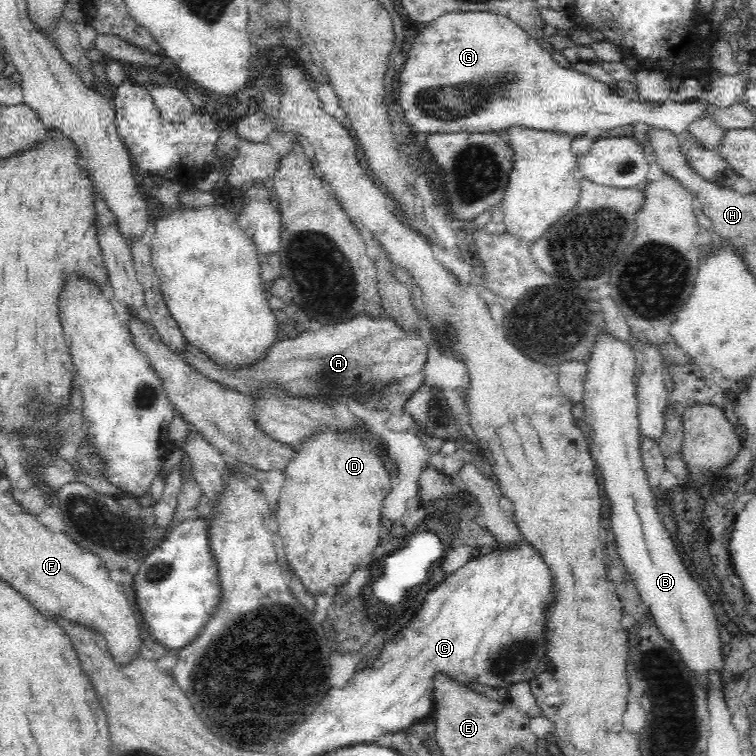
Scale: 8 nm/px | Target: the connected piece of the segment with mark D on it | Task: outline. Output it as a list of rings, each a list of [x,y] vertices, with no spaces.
[[[372,428],[320,429],[304,437],[283,470],[286,478],[280,489],[273,516],[273,528],[282,557],[312,595],[326,594],[330,586],[341,588],[352,572],[365,563],[380,540],[382,502],[390,492],[392,476],[384,454],[388,443]]]

